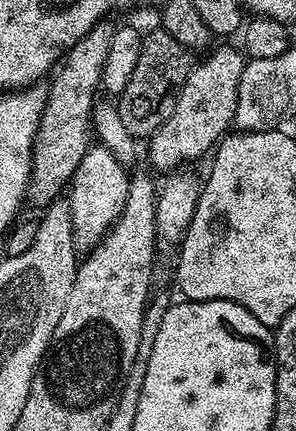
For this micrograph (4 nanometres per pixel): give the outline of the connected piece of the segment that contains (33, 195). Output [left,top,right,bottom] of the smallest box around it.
[26,18,118,210]

